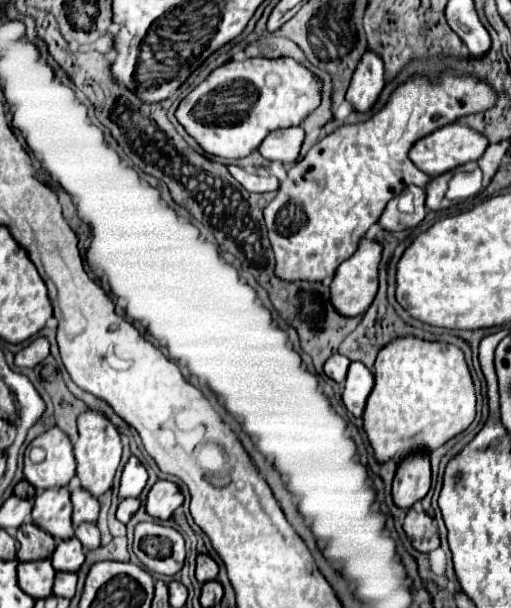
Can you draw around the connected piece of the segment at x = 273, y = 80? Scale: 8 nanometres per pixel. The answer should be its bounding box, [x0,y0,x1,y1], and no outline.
[176,57,322,159]

